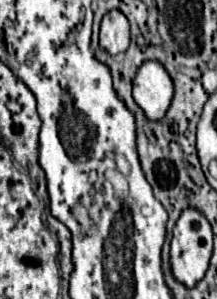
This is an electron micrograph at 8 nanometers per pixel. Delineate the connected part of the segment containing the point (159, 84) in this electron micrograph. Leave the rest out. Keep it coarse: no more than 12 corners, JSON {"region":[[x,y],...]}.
{"region":[[146,60],[134,78],[134,100],[160,120],[174,96],[166,68]]}

